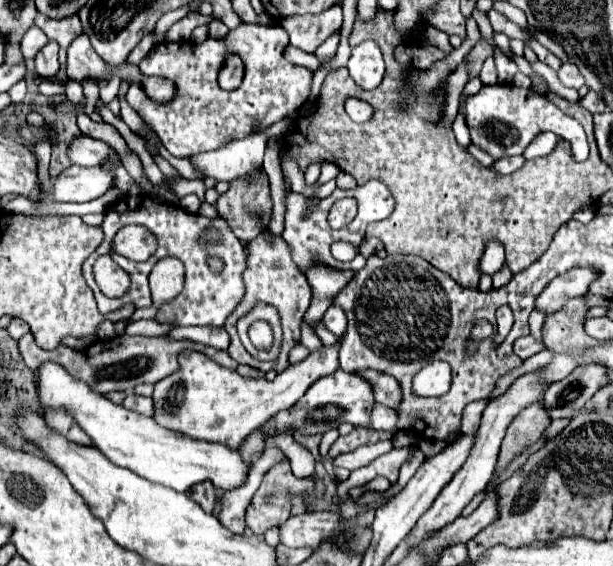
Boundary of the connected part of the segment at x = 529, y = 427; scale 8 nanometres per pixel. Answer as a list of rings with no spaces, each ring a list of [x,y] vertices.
[[[535,400],[525,410],[521,410],[505,432],[495,470],[503,472],[515,460],[515,456],[525,452],[525,448],[529,448],[531,444],[535,444],[537,438],[541,436],[541,430],[545,430],[549,420],[551,418],[543,406],[543,400]]]

